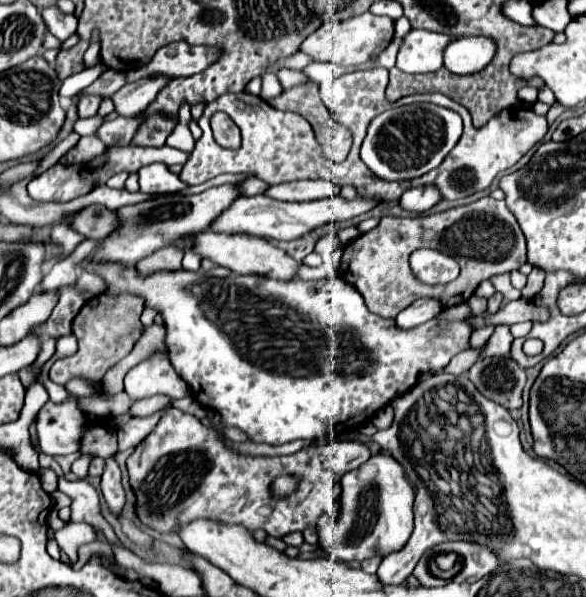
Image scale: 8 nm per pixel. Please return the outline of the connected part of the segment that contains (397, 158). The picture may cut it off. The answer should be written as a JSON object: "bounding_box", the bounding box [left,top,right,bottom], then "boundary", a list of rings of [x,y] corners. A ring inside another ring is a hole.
{"bounding_box":[360,103,462,181],"boundary":[[[414,103],[380,113],[368,127],[360,157],[368,169],[384,181],[410,181],[434,167],[452,151],[462,135],[462,117],[446,107],[432,103]]]}

